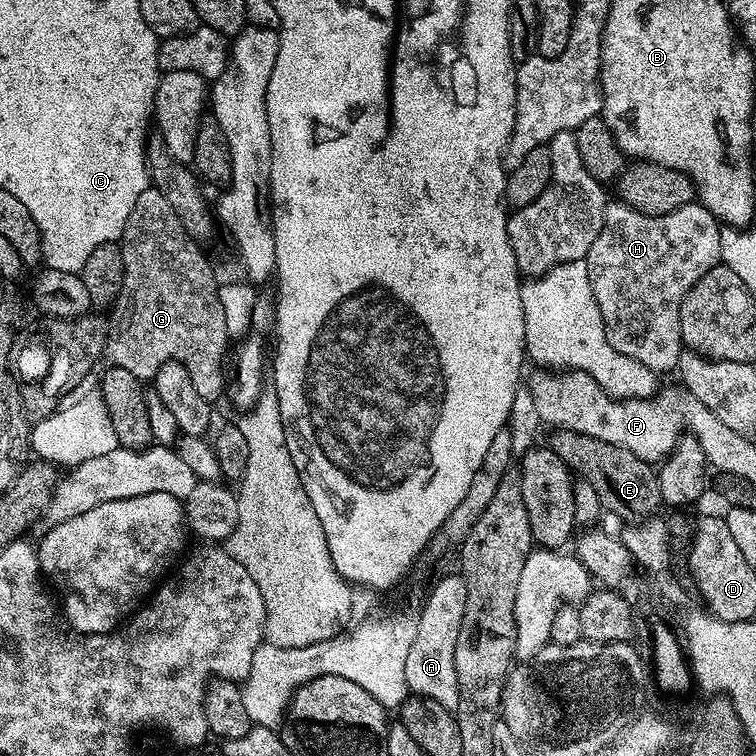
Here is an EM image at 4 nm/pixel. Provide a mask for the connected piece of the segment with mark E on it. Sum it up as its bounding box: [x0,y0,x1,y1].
[551,428,662,522]

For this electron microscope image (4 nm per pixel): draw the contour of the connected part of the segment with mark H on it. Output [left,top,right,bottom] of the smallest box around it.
[587,202,722,374]

